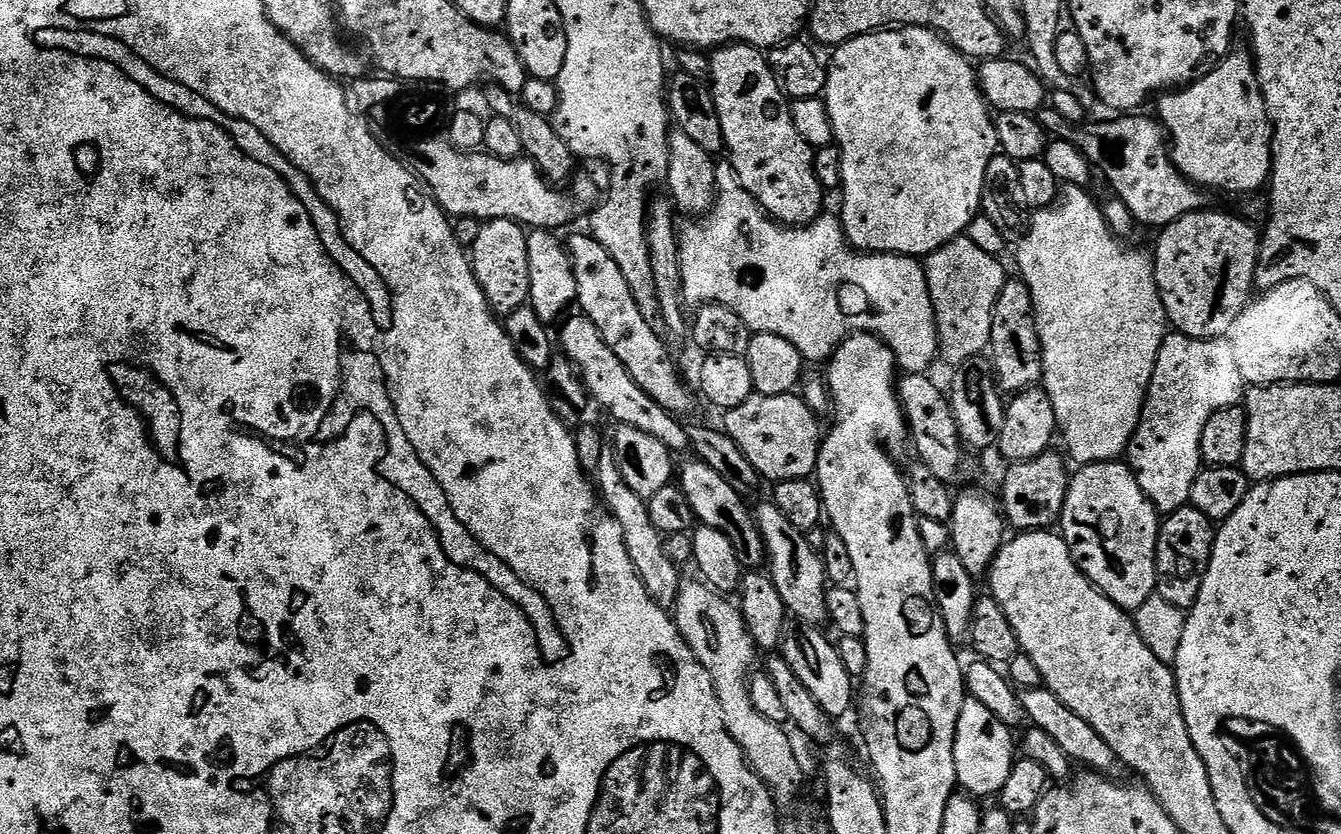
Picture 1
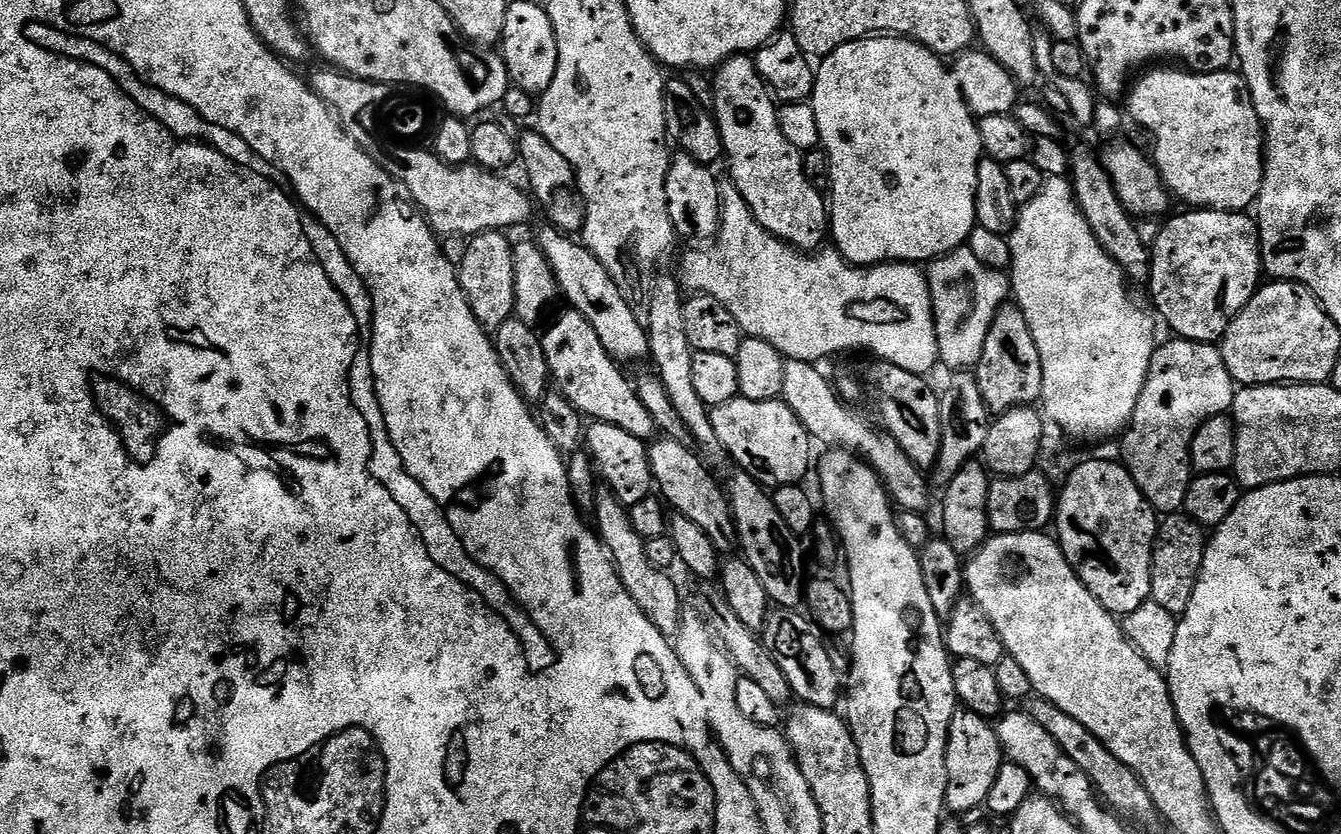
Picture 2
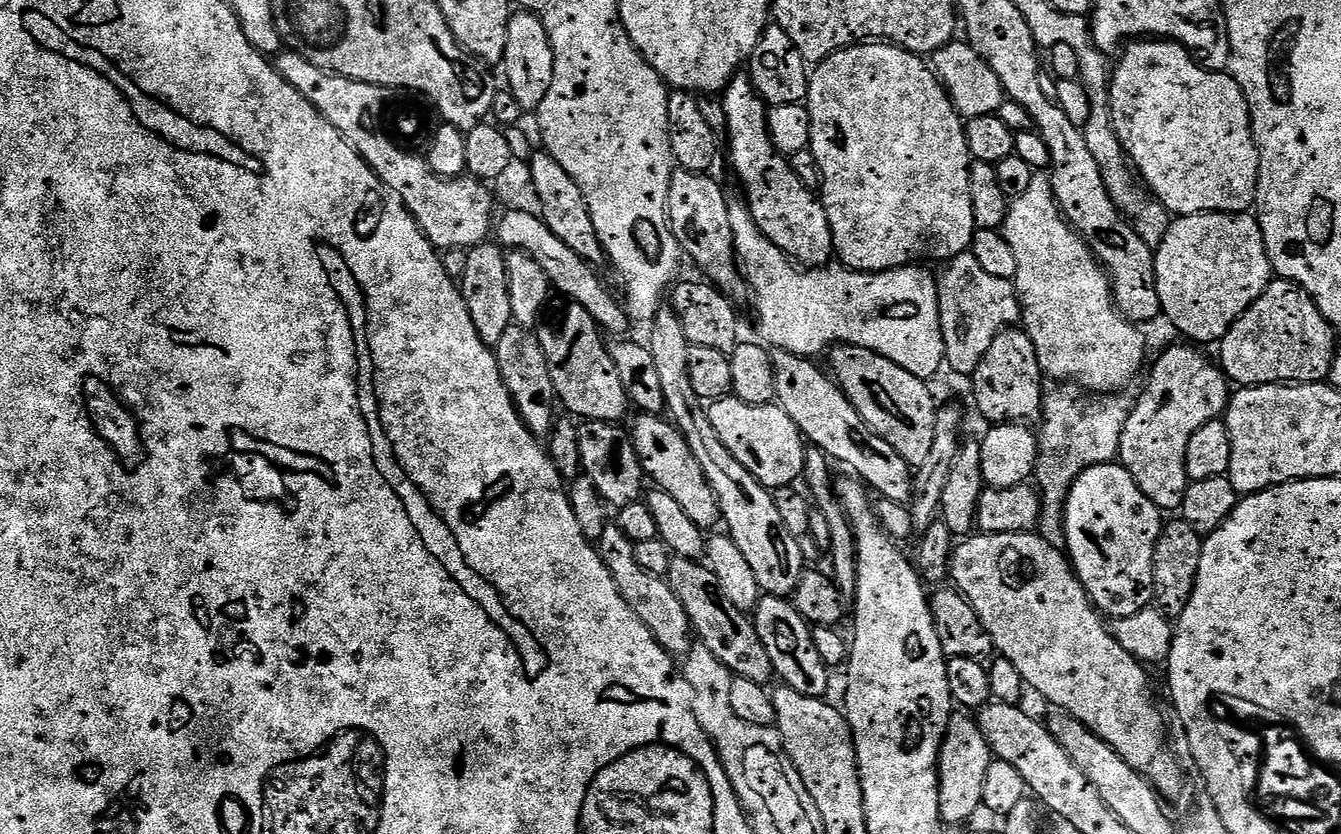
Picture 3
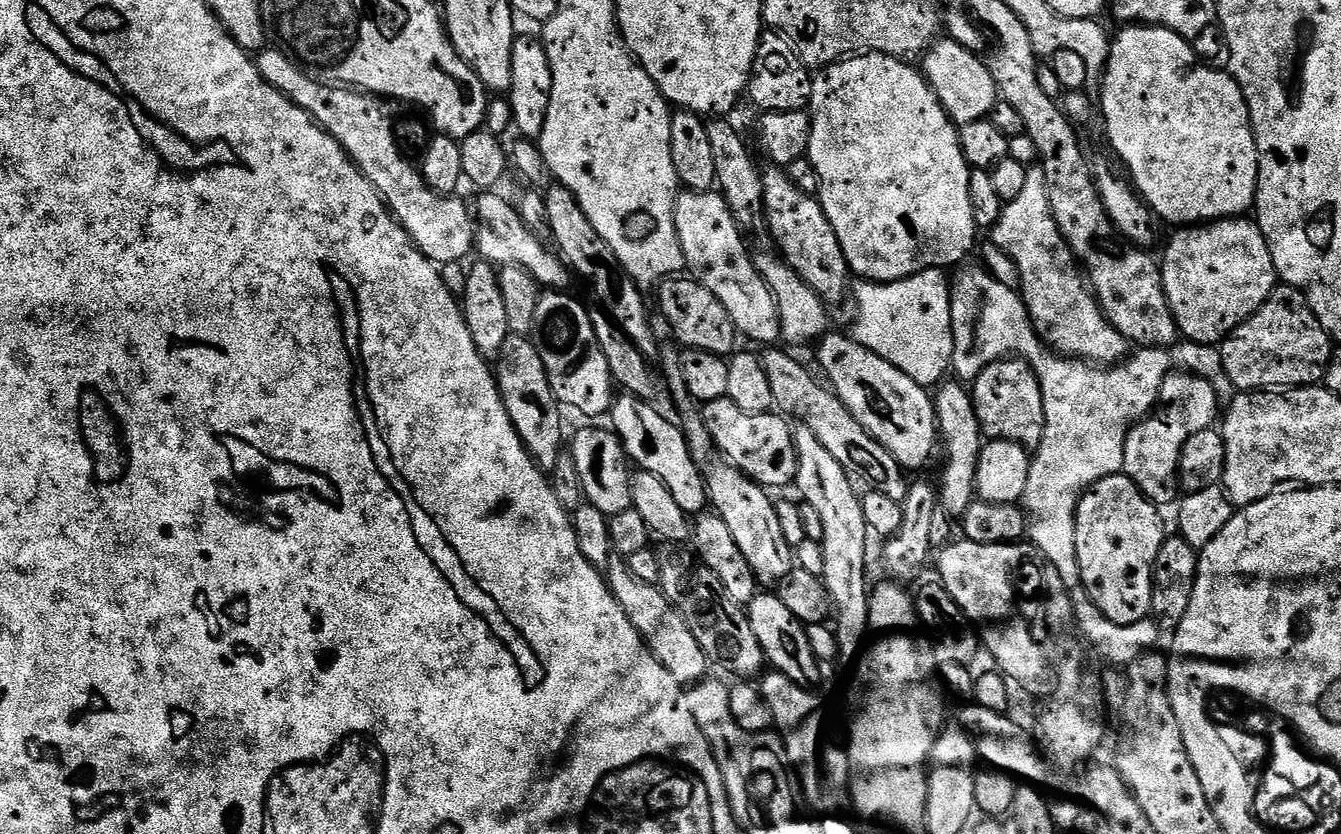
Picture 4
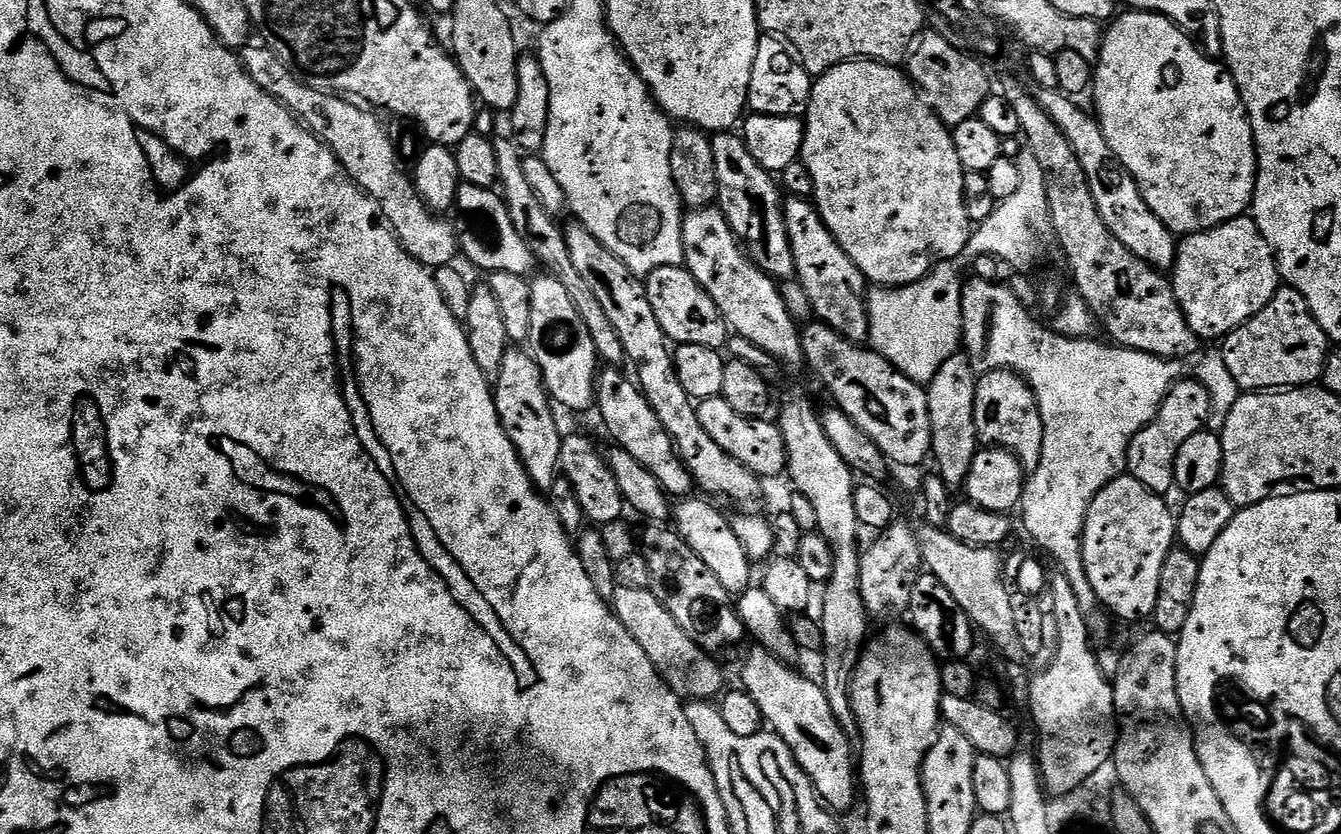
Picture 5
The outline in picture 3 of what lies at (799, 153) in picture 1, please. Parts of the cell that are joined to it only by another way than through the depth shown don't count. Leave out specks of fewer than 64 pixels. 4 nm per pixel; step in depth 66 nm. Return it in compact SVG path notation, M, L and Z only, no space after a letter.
M737 74L732 77L727 88L722 93L724 99L724 120L728 123L728 146L732 150L732 166L736 170L736 176L744 187L748 209L752 211L754 222L778 250L787 254L789 260L808 270L819 270L833 259L832 231L830 222L826 218L823 199L810 189L794 174L789 157L783 156L774 146L774 142L768 133L768 108L764 99L756 93L752 85L751 75Z

